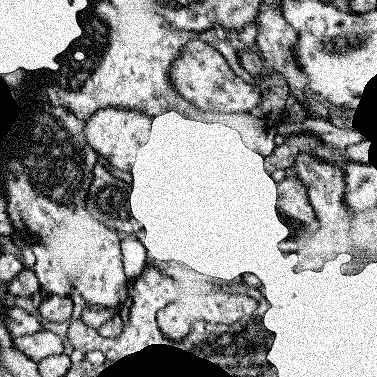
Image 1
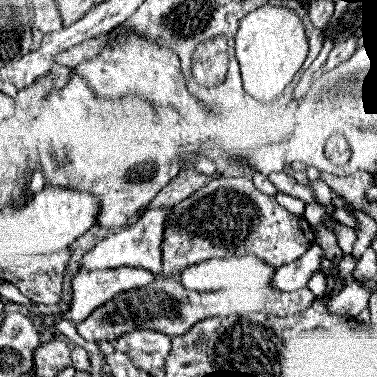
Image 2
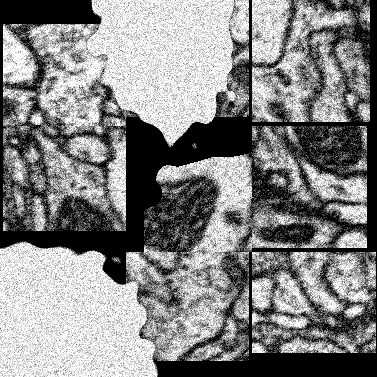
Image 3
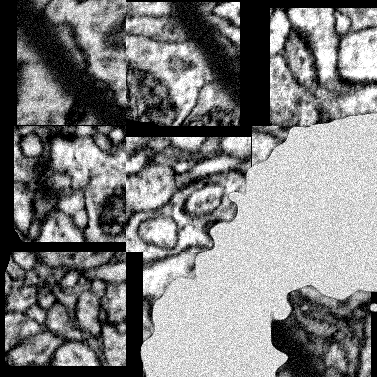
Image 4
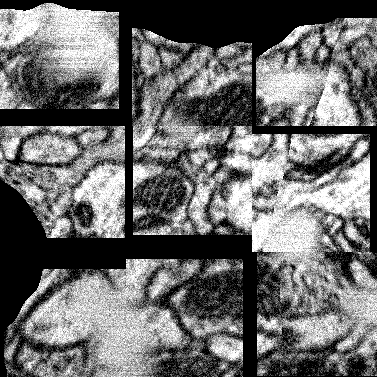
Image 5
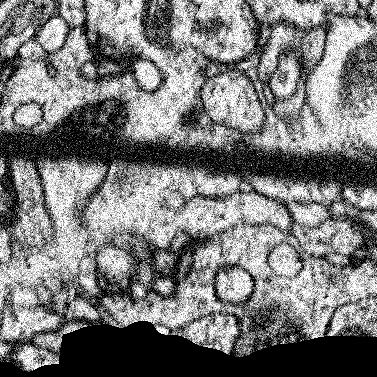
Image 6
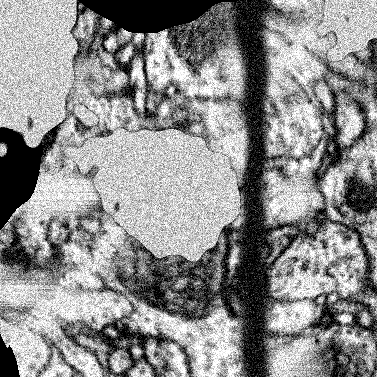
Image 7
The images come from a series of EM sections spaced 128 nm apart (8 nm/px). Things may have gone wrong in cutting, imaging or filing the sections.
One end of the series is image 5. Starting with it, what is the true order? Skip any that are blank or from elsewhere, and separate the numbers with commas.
5, 2, 3, 4, 6, 1, 7

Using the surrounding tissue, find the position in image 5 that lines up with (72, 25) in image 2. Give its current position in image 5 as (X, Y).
(164, 86)

